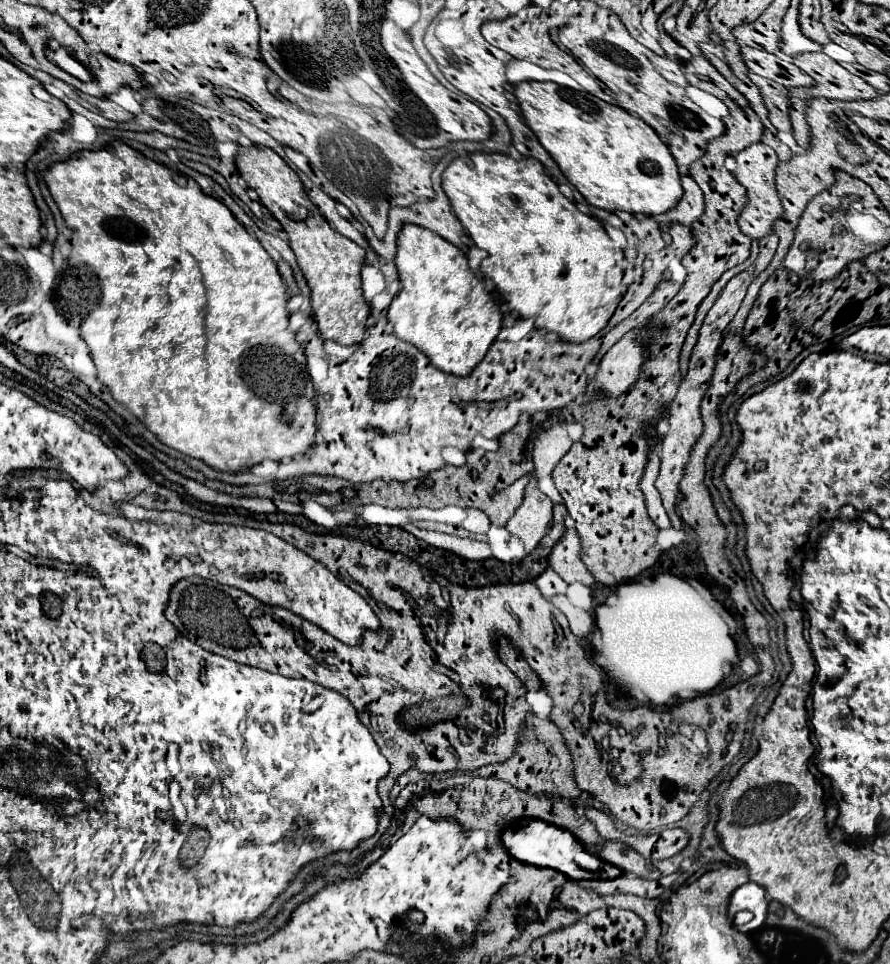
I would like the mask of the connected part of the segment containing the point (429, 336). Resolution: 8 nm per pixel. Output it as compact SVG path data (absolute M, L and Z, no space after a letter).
M405 223L397 235L395 265L399 271L401 291L393 299L387 313L389 321L393 321L395 337L409 341L417 349L421 349L437 369L459 377L469 375L475 369L475 365L485 357L491 343L497 339L503 313L491 297L491 293L485 289L483 279L471 271L467 255L453 243L439 237L435 231L413 223Z

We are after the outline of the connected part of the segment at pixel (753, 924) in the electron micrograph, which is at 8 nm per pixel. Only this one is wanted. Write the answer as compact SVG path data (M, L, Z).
M749 881L749 883L741 885L739 889L735 889L731 899L729 899L727 917L733 919L737 911L751 911L753 913L753 919L747 925L737 927L737 931L749 933L749 931L759 929L763 925L763 921L765 921L765 915L767 915L767 899L765 899L763 887Z

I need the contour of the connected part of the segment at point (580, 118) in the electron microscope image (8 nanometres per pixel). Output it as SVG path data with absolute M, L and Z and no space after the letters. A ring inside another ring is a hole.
M523 81L515 85L521 115L563 175L595 207L657 215L675 207L683 195L677 163L659 135L625 109L557 83Z

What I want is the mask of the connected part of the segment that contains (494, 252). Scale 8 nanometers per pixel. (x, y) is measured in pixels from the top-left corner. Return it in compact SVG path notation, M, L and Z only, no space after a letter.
M469 153L457 157L443 171L443 191L473 243L489 251L481 261L481 273L503 293L511 311L519 313L519 317L533 317L535 327L553 331L569 343L583 343L607 325L627 291L621 283L627 265L623 251L615 247L597 219L581 213L575 203L559 191L557 183L545 173L537 159L523 157L517 163L511 155L503 153Z

